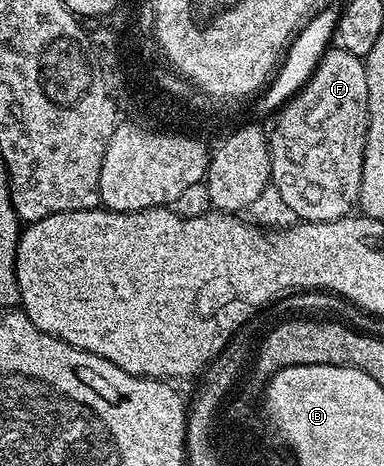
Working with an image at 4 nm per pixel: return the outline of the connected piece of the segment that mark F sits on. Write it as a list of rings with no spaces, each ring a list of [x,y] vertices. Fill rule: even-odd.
[[[334,45],[323,53],[322,60],[316,65],[310,80],[302,87],[285,106],[277,112],[274,123],[274,132],[271,130],[268,135],[270,145],[270,178],[272,186],[280,191],[284,202],[295,213],[298,221],[307,223],[319,223],[320,221],[336,221],[344,216],[351,214],[355,210],[360,193],[360,177],[364,169],[364,145],[366,144],[366,134],[368,133],[368,73],[366,72],[365,62],[359,56],[348,53],[342,47]]]

